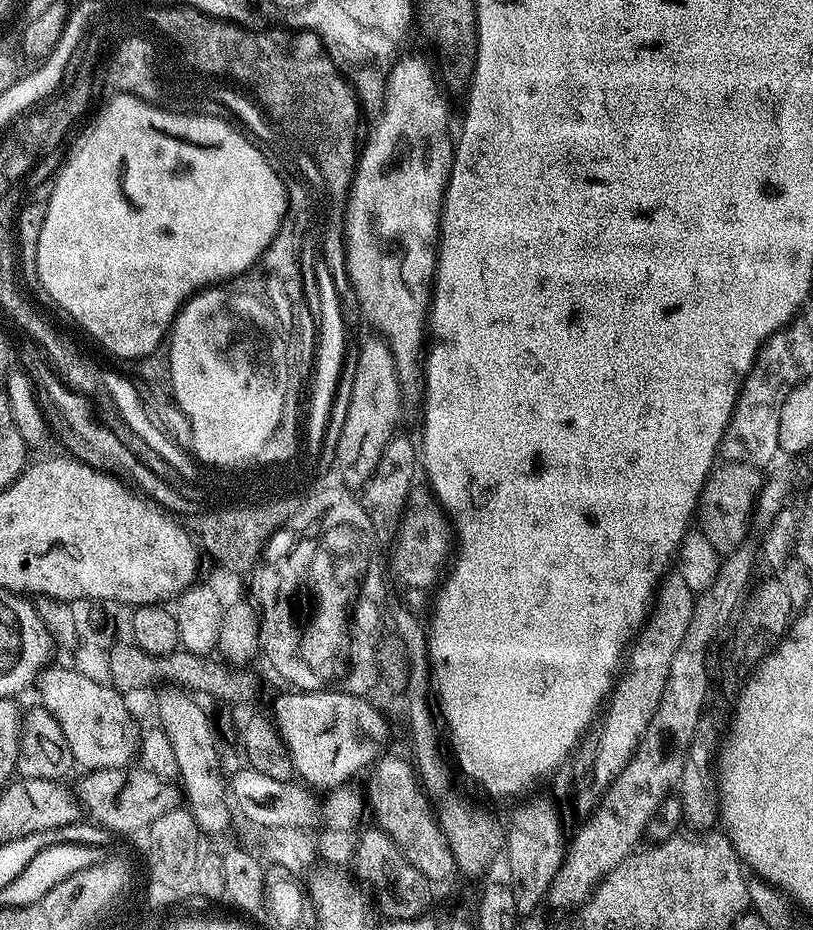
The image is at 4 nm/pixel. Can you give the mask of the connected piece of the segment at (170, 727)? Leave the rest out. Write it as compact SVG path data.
M176 695L180 696L168 696L161 702L158 724L169 736L175 761L180 767L178 780L182 785L182 796L188 811L198 822L201 833L208 835L209 832L212 836L220 836L231 826L234 808L230 803L226 776L220 773L220 748L216 745L218 732L214 720L212 724L211 718L204 713L203 706L195 704L191 695Z

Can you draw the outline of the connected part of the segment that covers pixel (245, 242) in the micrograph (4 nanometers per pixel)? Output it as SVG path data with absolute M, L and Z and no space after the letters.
M125 94L110 99L99 111L91 117L92 125L83 129L86 138L82 144L70 148L67 162L59 165L59 177L54 184L56 189L46 196L48 213L46 222L42 222L42 234L38 234L35 279L40 280L41 286L52 295L53 302L61 304L68 311L69 318L81 324L106 351L137 362L165 343L177 312L189 297L242 275L260 259L284 221L288 196L268 156L235 123L223 120L219 115L212 122L182 122L181 116L160 116L158 110L139 106L137 99Z

